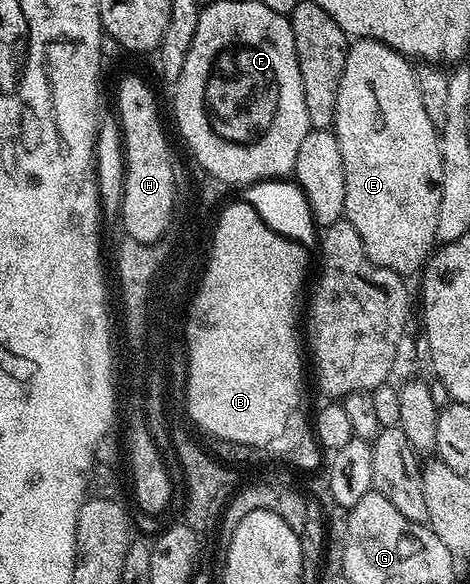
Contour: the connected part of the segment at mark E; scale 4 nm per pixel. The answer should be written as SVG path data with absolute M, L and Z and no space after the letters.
M374 39L350 42L347 65L343 65L343 77L339 81L332 130L339 141L343 177L347 181L344 218L355 225L359 237L363 237L367 257L371 257L375 265L391 269L402 277L409 277L412 271L420 272L429 262L437 243L435 225L439 221L443 157L439 127L427 117L427 109L423 109L414 64L395 49Z

